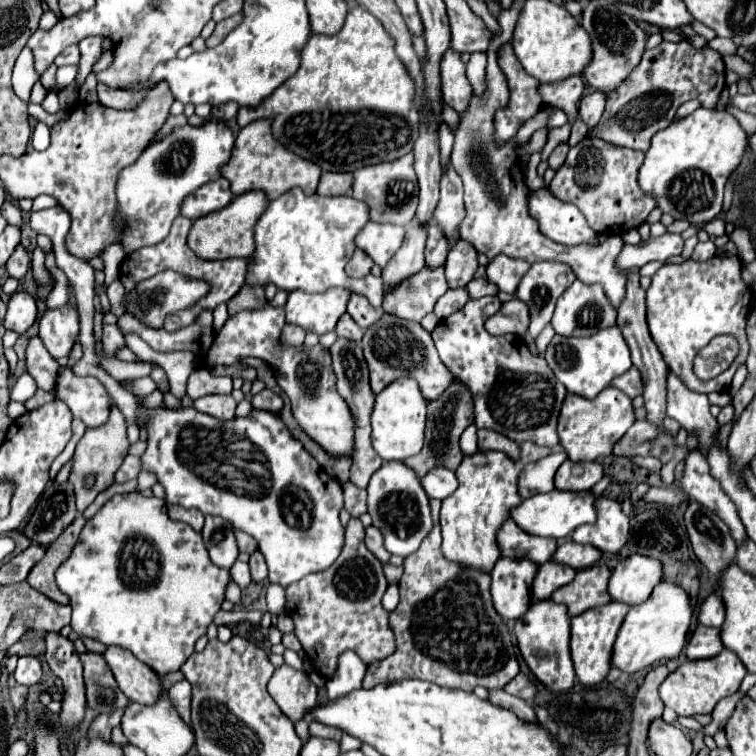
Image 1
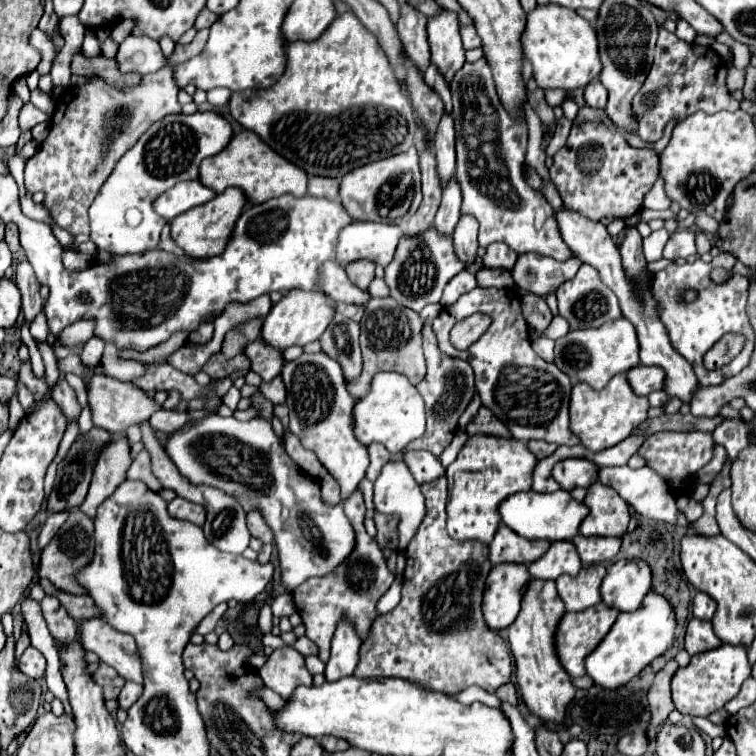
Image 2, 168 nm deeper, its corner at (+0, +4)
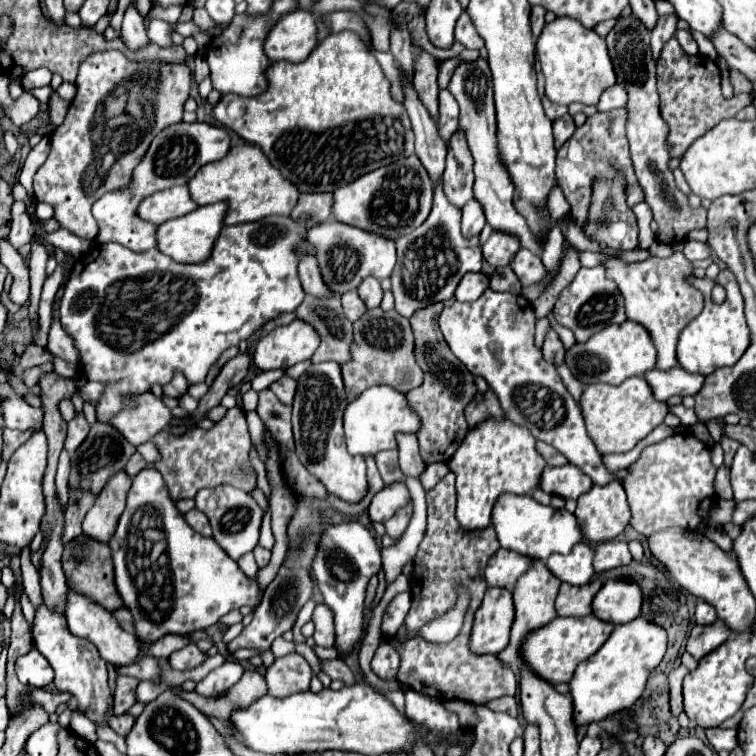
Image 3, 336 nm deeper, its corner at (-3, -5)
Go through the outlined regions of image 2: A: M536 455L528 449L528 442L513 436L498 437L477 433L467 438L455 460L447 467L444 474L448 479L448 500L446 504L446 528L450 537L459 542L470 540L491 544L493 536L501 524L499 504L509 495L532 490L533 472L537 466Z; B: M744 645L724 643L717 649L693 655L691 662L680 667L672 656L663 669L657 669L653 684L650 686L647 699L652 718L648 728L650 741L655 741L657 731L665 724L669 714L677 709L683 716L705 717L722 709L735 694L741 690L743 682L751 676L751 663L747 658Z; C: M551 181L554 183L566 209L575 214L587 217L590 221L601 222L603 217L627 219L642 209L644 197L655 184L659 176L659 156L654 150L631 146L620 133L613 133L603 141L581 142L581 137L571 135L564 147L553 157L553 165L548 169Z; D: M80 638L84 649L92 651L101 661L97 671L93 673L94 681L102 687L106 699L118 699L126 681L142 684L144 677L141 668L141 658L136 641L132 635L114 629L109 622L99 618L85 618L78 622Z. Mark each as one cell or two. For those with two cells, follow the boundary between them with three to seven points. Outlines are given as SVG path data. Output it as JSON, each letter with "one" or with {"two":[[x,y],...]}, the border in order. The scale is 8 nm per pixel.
{"A":"one","B":{"two":[[678,667],[672,675],[670,682],[671,699],[675,707]]},"C":"one","D":{"two":[[101,662],[111,666],[126,680]]}}

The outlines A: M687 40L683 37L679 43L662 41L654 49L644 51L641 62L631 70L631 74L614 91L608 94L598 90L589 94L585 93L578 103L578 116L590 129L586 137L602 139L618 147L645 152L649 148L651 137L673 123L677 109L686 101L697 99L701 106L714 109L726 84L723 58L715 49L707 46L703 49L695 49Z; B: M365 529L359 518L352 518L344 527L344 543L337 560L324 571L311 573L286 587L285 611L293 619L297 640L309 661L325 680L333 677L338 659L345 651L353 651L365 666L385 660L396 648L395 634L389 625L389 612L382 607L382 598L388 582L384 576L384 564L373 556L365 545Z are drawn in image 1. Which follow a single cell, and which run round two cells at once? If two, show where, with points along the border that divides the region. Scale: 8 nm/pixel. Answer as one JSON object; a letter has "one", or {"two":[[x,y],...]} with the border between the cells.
{"A":{"two":[[606,94],[604,108],[599,120],[592,129]]},"B":"one"}

